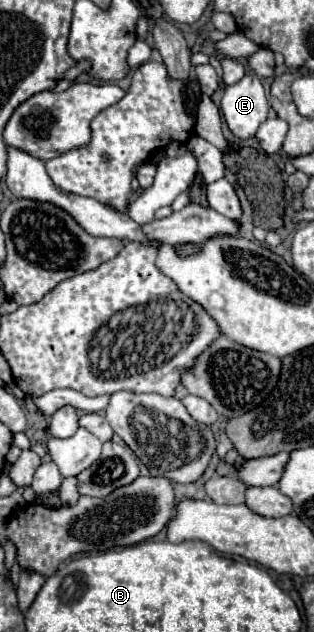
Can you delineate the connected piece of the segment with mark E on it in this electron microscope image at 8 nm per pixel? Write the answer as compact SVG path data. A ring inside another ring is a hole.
M245 75L239 83L225 87L221 99L223 117L237 139L249 139L267 119L269 103L257 75Z

